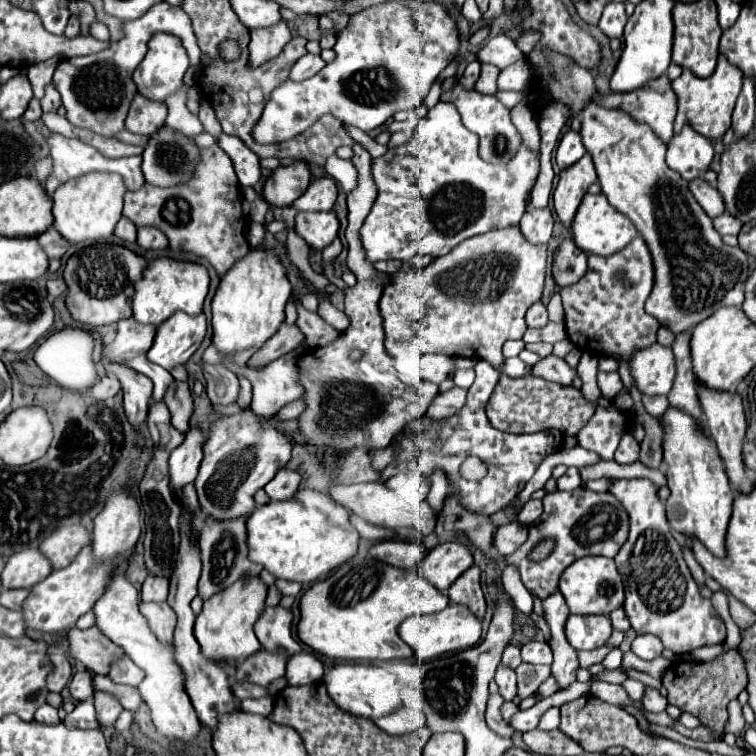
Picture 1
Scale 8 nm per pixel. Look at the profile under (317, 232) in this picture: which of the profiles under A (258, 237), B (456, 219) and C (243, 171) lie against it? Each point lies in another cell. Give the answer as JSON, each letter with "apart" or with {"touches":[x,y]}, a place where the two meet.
{"A":"apart","B":"apart","C":"apart"}

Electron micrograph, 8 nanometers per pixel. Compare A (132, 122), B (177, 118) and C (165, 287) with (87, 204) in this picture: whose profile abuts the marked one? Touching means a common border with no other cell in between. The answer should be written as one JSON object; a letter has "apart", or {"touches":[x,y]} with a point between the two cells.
{"A":"apart","B":"apart","C":"apart"}

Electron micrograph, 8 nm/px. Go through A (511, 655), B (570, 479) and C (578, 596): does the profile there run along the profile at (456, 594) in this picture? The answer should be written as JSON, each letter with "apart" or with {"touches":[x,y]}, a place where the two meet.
{"A":"apart","B":"apart","C":"apart"}

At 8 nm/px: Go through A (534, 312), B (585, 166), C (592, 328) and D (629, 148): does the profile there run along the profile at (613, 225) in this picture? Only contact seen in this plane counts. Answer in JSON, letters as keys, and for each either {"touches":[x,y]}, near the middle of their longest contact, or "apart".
{"A":"apart","B":{"touches":[576,209]},"C":{"touches":[615,252]},"D":{"touches":[621,212]}}

